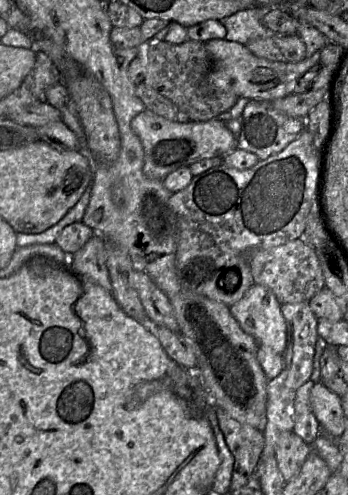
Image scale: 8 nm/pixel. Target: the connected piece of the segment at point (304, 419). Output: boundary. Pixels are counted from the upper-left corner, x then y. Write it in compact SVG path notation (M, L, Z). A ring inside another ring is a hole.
M312 380L305 382L297 389L294 401L295 425L293 431L309 446L321 433L321 426L310 405L310 392L315 384Z

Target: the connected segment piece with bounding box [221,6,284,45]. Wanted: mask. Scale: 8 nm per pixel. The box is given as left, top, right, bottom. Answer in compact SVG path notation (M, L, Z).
M253 6L226 17L221 22L227 30L226 40L247 44L251 40L284 35L273 32L262 24L262 17L266 10Z

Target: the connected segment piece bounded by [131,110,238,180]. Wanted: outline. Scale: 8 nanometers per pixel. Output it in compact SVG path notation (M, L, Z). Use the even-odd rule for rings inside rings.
M145 110L131 121L131 128L140 138L144 150L143 173L151 179L163 180L169 173L202 159L226 156L237 148L238 140L225 122L211 119L202 122L171 121Z

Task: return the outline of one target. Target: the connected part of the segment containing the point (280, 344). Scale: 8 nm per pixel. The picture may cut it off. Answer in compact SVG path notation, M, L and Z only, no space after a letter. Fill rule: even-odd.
M254 284L230 310L259 346L270 347L276 354L283 355L287 347L287 323L281 303L268 287Z

